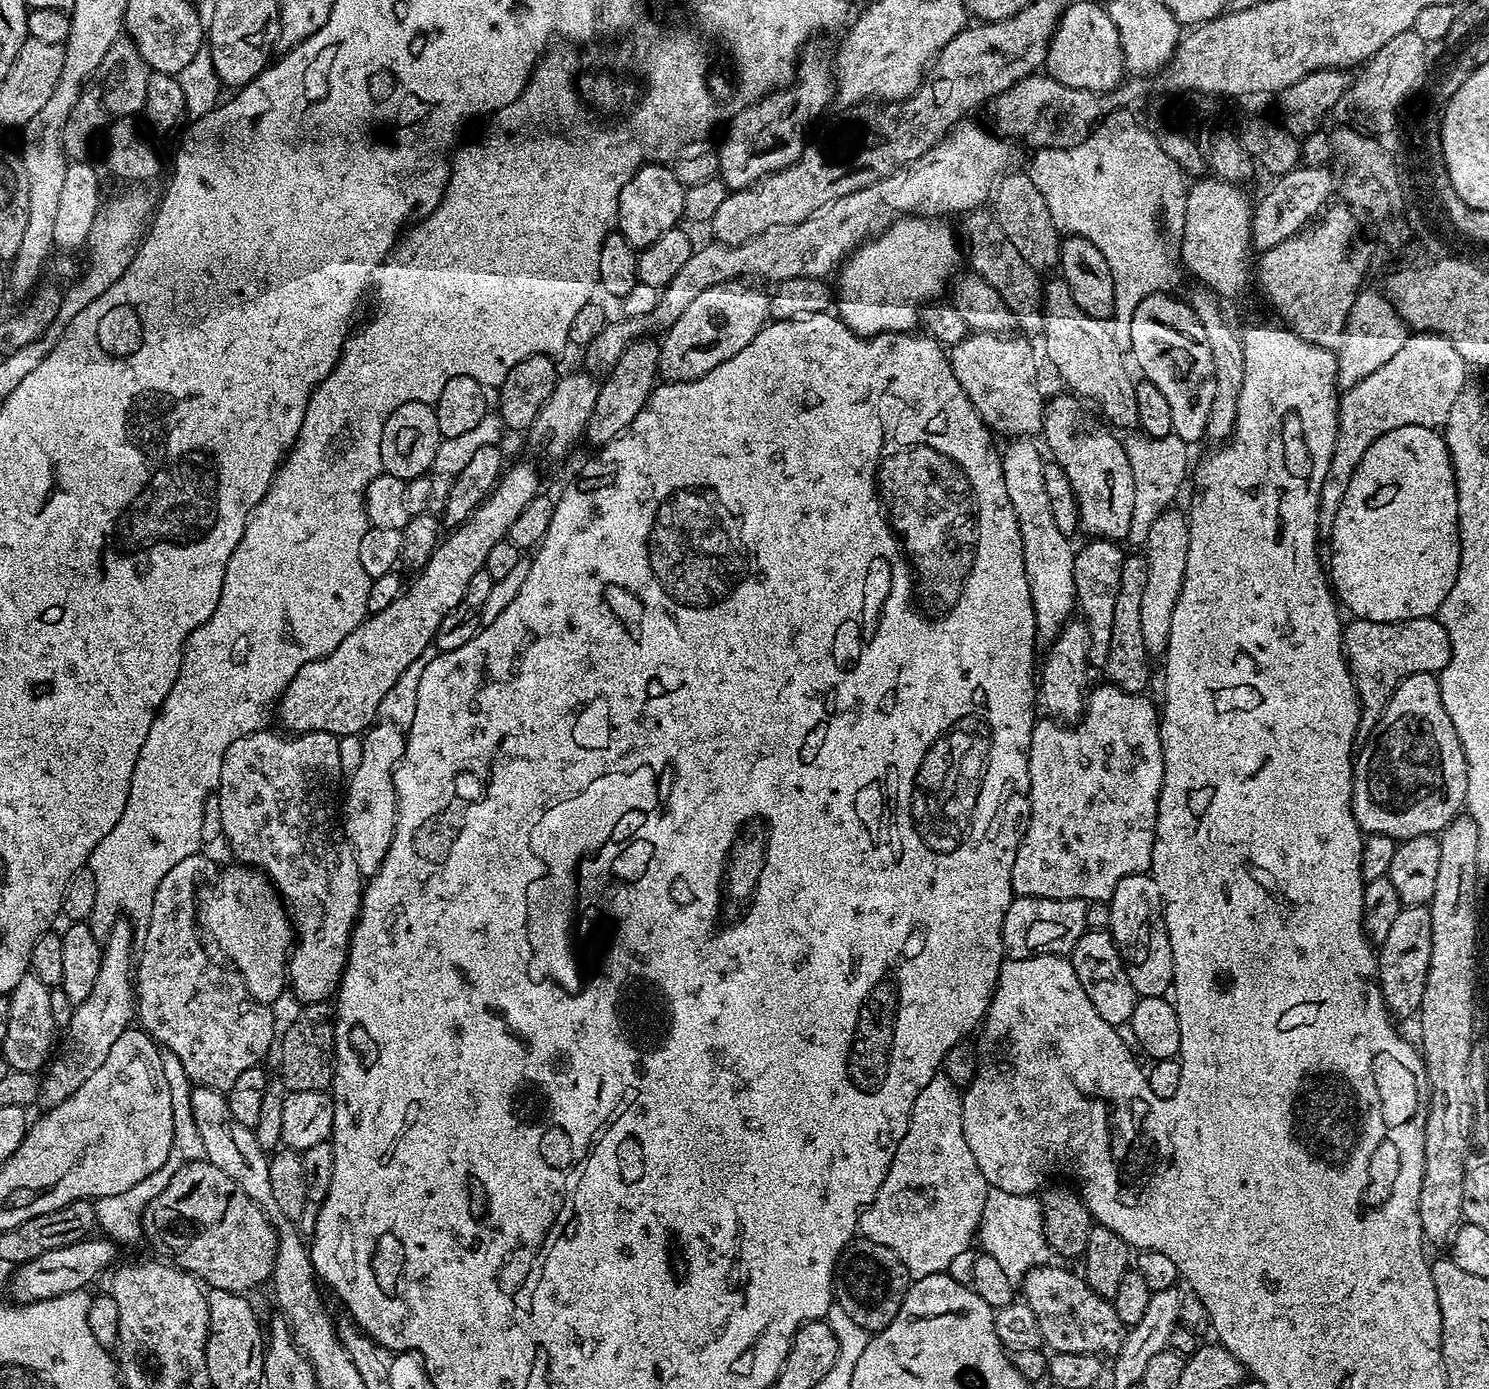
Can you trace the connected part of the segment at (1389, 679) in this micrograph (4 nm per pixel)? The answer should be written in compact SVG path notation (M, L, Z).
M1427 616L1402 622L1370 622L1355 618L1349 619L1349 621L1344 624L1344 656L1348 659L1348 669L1360 699L1361 713L1367 719L1369 716L1369 721L1379 720L1380 715L1384 712L1384 707L1390 702L1390 698L1401 680L1410 678L1410 674L1422 674L1423 672L1439 674L1450 662L1452 653L1450 634L1446 634L1439 619Z

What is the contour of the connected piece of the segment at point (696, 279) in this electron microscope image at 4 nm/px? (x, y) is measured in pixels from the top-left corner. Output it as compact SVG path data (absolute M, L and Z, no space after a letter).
M972 118L961 120L914 163L897 168L885 180L874 182L854 194L846 194L846 198L834 198L834 202L826 202L826 206L814 210L810 218L794 226L774 226L770 230L762 230L762 234L751 236L745 244L708 242L705 248L697 247L686 261L686 266L682 266L682 270L678 270L678 274L674 274L674 278L662 289L658 306L654 306L648 316L613 319L605 325L586 347L587 367L601 370L614 367L618 358L622 358L624 351L635 340L656 334L652 332L663 333L674 326L690 302L694 302L702 290L710 290L710 286L728 284L731 280L741 278L779 282L803 276L827 277L827 272L831 273L853 248L869 239L873 231L871 228L883 214L884 208L896 212L892 214L917 214L934 218L940 211L948 212L951 208L964 214L979 209L984 203L987 205L993 195L994 185L1005 171L1008 152L1004 149L1005 141L995 131L985 128L975 124Z

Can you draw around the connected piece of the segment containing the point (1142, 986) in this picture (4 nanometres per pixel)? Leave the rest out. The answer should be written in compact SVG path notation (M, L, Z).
M1151 875L1127 876L1118 882L1110 901L1108 928L1124 959L1130 986L1134 986L1137 997L1164 996L1167 988L1169 991L1173 987L1174 958L1164 921L1164 906Z

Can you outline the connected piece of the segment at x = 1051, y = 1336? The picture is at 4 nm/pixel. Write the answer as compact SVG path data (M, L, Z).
M1051 1263L1028 1271L1022 1281L1022 1300L1034 1312L1043 1343L1060 1353L1090 1353L1114 1358L1122 1348L1128 1326L1114 1314L1111 1299L1098 1296L1079 1271L1052 1268Z

